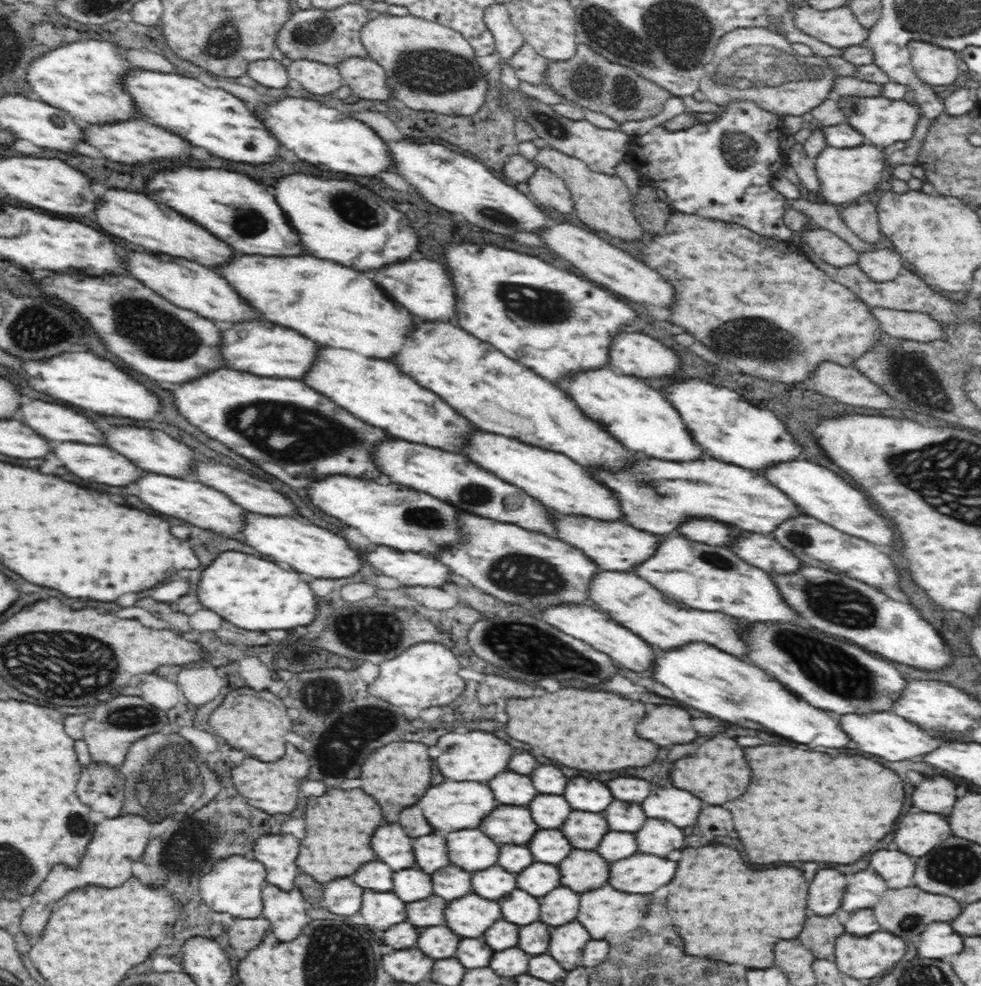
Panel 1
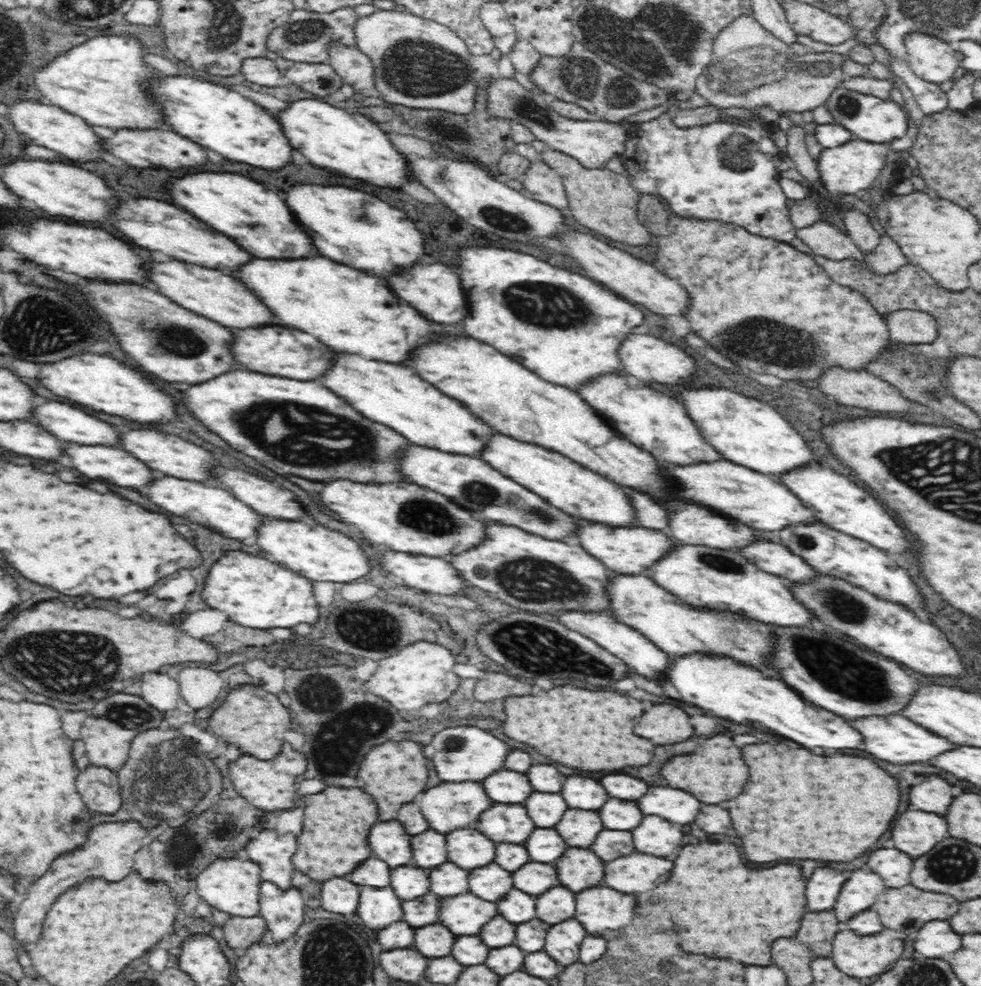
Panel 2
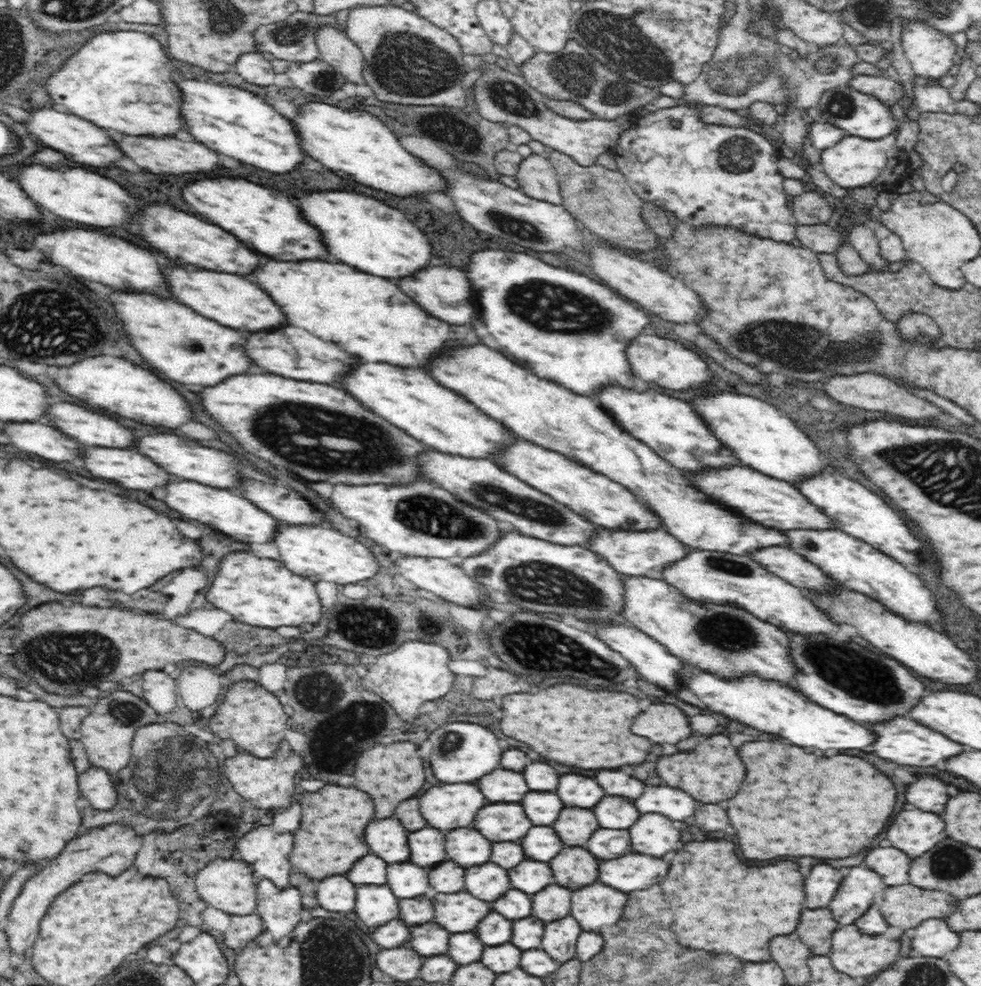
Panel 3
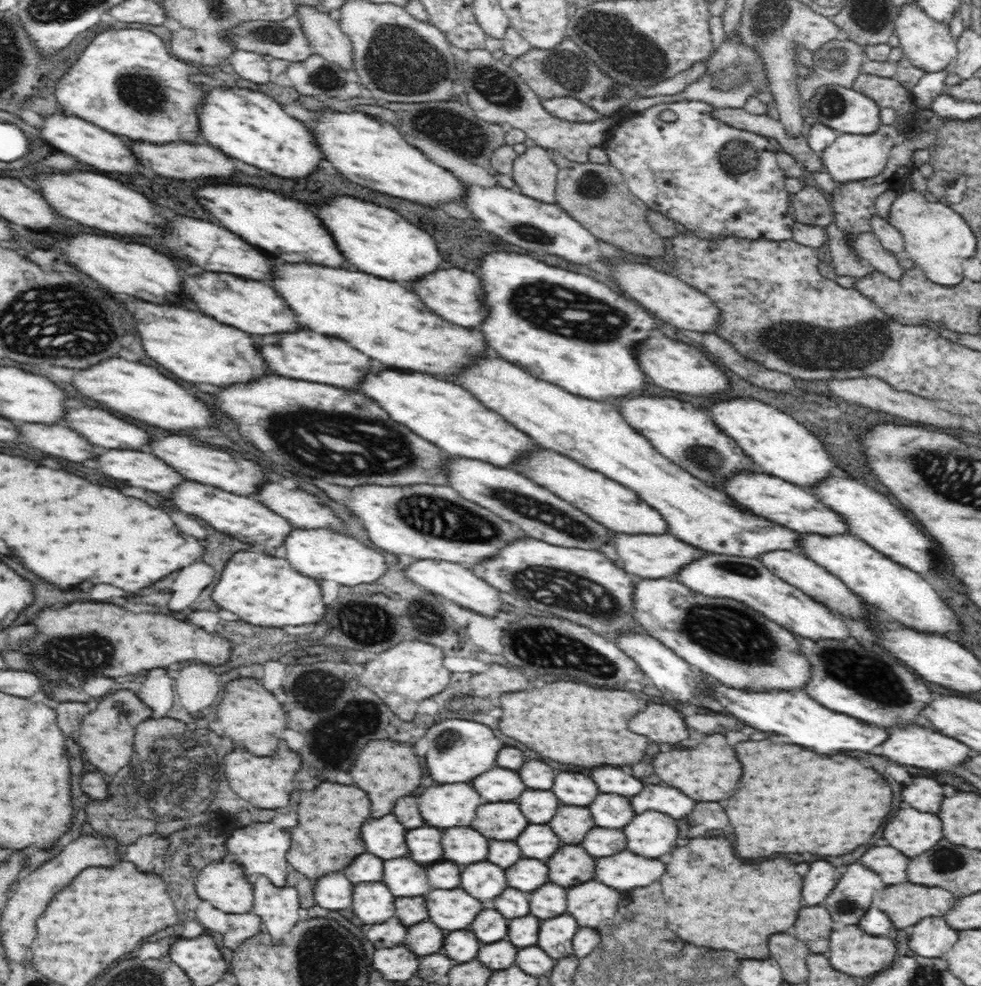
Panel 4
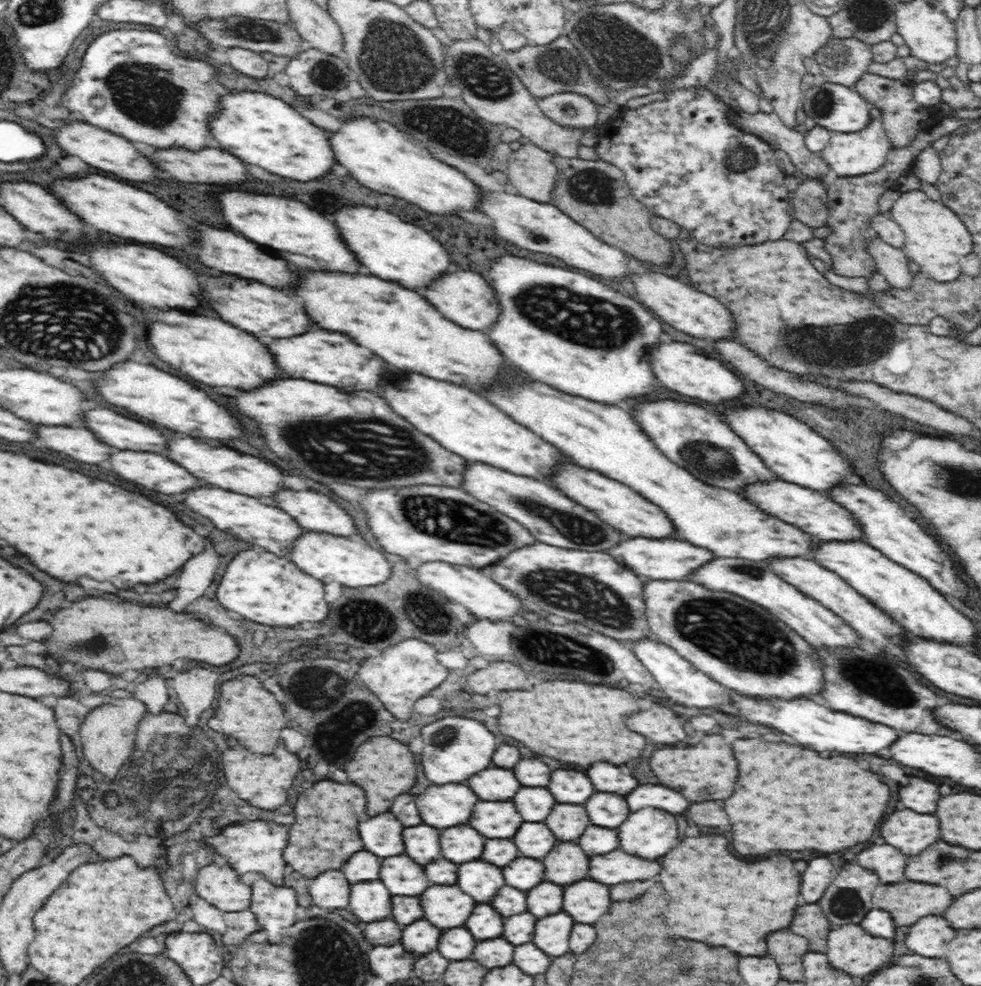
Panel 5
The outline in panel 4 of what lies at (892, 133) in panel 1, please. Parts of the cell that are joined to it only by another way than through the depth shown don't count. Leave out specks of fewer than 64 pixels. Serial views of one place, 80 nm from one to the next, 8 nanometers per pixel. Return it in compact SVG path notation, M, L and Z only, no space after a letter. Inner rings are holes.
M822 86L818 88L816 96L806 104L810 110L810 116L818 123L825 124L848 134L876 134L882 130L882 110L874 99L866 96L854 88L842 86Z

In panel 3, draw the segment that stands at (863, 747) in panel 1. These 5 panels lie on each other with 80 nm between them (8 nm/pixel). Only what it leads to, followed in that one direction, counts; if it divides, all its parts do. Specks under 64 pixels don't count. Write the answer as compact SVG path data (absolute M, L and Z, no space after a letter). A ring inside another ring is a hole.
M898 715L888 722L874 722L868 726L868 730L876 736L872 744L872 752L888 762L896 764L906 764L906 766L932 766L940 758L954 756L964 750L963 745L952 742L950 737L944 736L939 732L922 726L919 722L910 720L909 716Z

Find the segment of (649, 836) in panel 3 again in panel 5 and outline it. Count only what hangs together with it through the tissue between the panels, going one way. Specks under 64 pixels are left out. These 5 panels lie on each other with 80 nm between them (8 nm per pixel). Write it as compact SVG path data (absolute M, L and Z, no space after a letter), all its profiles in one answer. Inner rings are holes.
M644 808L615 830L620 850L626 850L631 855L638 854L638 858L646 860L656 860L680 844L676 816L664 810Z

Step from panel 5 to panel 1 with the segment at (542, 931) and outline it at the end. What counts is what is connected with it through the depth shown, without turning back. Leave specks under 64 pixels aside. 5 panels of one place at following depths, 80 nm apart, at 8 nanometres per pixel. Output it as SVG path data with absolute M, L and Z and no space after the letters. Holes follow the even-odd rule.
M576 920L552 928L548 952L562 965L564 970L576 970L583 966L583 950L590 940L593 940L591 934Z

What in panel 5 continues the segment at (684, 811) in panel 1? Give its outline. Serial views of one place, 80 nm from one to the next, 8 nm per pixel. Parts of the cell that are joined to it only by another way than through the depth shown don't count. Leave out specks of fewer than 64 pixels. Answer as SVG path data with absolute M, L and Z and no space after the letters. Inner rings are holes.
M640 784L638 788L634 788L634 794L626 796L626 800L632 812L652 806L672 814L680 814L688 808L688 800L680 792L666 786L652 786L652 784Z

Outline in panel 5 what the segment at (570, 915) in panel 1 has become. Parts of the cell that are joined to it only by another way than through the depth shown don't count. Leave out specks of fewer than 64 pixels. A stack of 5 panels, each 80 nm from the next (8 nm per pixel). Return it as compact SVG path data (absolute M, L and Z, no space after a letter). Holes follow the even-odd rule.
M542 881L533 889L526 891L526 908L536 918L544 918L562 911L562 894L560 885Z

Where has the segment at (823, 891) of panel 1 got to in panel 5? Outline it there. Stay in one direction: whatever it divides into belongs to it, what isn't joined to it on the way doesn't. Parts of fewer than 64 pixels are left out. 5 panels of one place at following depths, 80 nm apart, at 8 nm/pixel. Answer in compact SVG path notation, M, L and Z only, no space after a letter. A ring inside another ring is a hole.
M814 858L808 862L806 872L802 874L802 898L806 902L816 902L824 896L824 890L838 876L838 868L828 858Z

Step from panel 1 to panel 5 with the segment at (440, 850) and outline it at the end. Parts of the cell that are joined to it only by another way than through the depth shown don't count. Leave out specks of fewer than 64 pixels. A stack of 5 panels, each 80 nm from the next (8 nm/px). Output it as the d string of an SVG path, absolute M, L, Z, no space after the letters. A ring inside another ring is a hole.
M426 824L404 830L406 854L418 864L428 864L434 858L440 858L440 830Z

